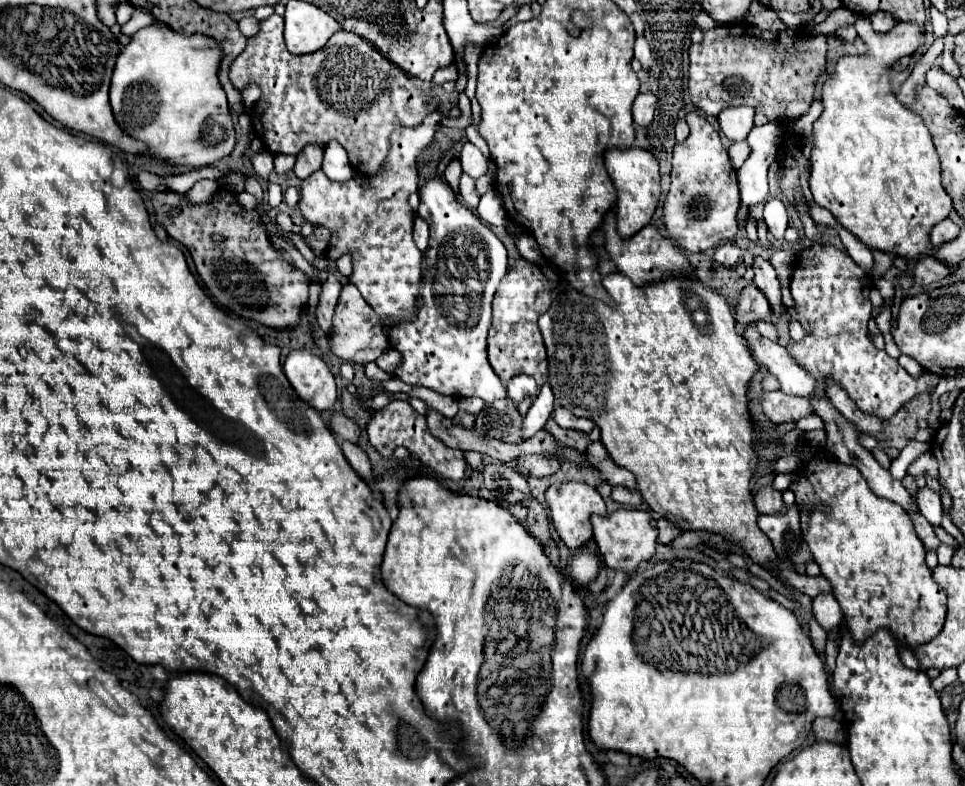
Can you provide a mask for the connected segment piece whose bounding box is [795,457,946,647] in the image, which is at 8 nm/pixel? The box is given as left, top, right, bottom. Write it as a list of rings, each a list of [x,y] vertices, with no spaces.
[[[808,457],[804,463],[804,471],[800,472],[795,482],[804,484],[806,480],[814,485],[818,501],[812,505],[812,511],[808,515],[804,539],[810,545],[810,551],[822,575],[830,579],[834,587],[834,597],[842,607],[844,623],[850,629],[854,641],[862,643],[880,627],[888,627],[894,637],[908,647],[930,641],[942,629],[946,617],[946,591],[942,591],[942,587],[934,583],[932,571],[926,567],[924,561],[924,545],[916,537],[916,531],[906,511],[902,511],[896,503],[874,495],[856,467],[844,465],[834,457]]]

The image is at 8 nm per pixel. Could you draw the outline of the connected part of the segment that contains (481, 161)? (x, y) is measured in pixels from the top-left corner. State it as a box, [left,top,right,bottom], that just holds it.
[460,141,488,179]

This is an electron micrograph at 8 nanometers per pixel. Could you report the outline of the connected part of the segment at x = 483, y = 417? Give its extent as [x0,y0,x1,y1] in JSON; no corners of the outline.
[474,399,522,443]

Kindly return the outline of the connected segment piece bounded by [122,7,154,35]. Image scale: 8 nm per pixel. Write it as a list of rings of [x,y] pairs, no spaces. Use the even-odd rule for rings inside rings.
[[[134,7],[130,21],[128,21],[126,25],[122,25],[122,33],[134,35],[138,29],[148,27],[148,25],[152,25],[152,23],[154,23],[154,15],[152,15],[150,11],[146,11],[144,7]]]

